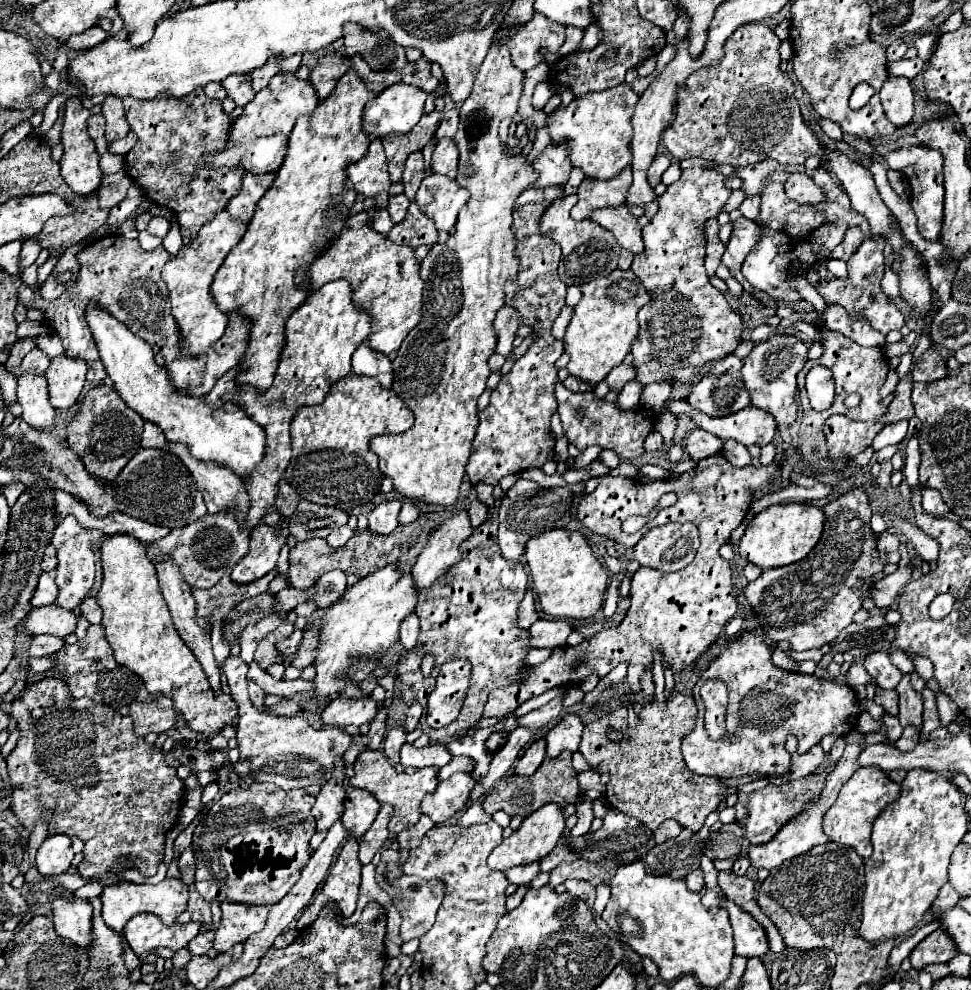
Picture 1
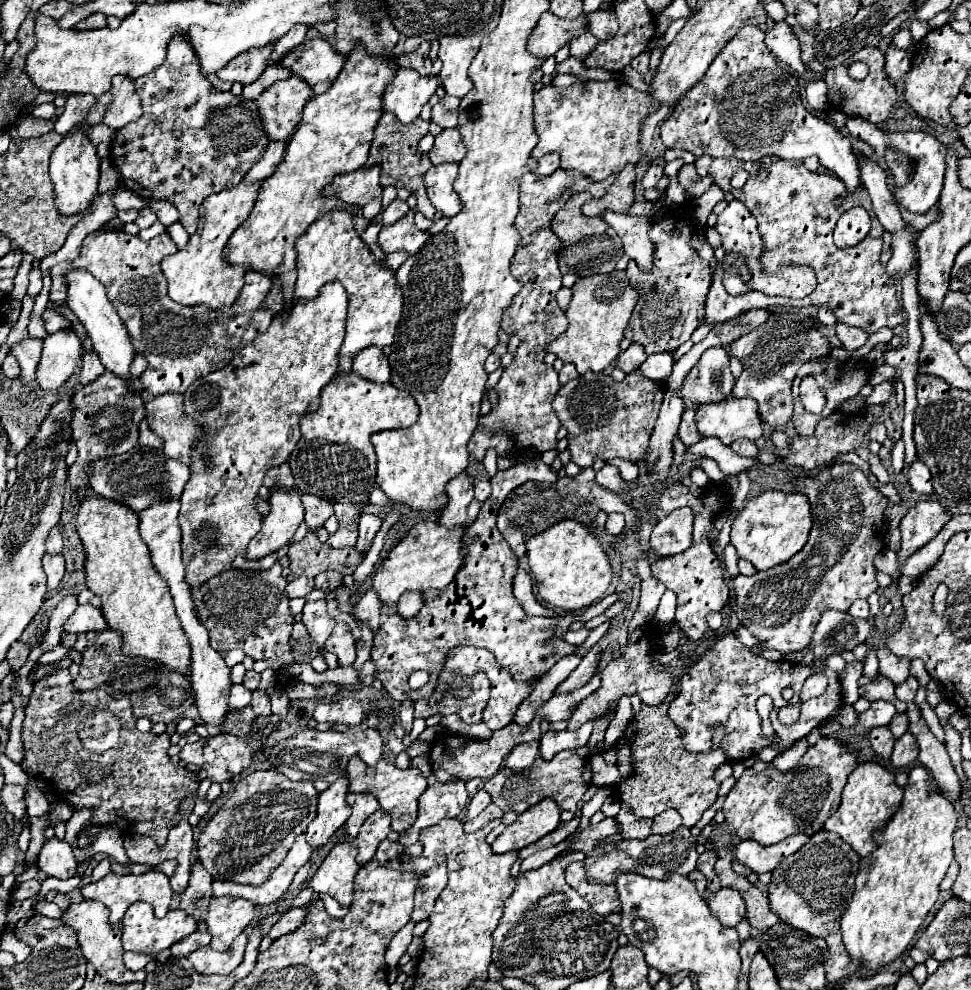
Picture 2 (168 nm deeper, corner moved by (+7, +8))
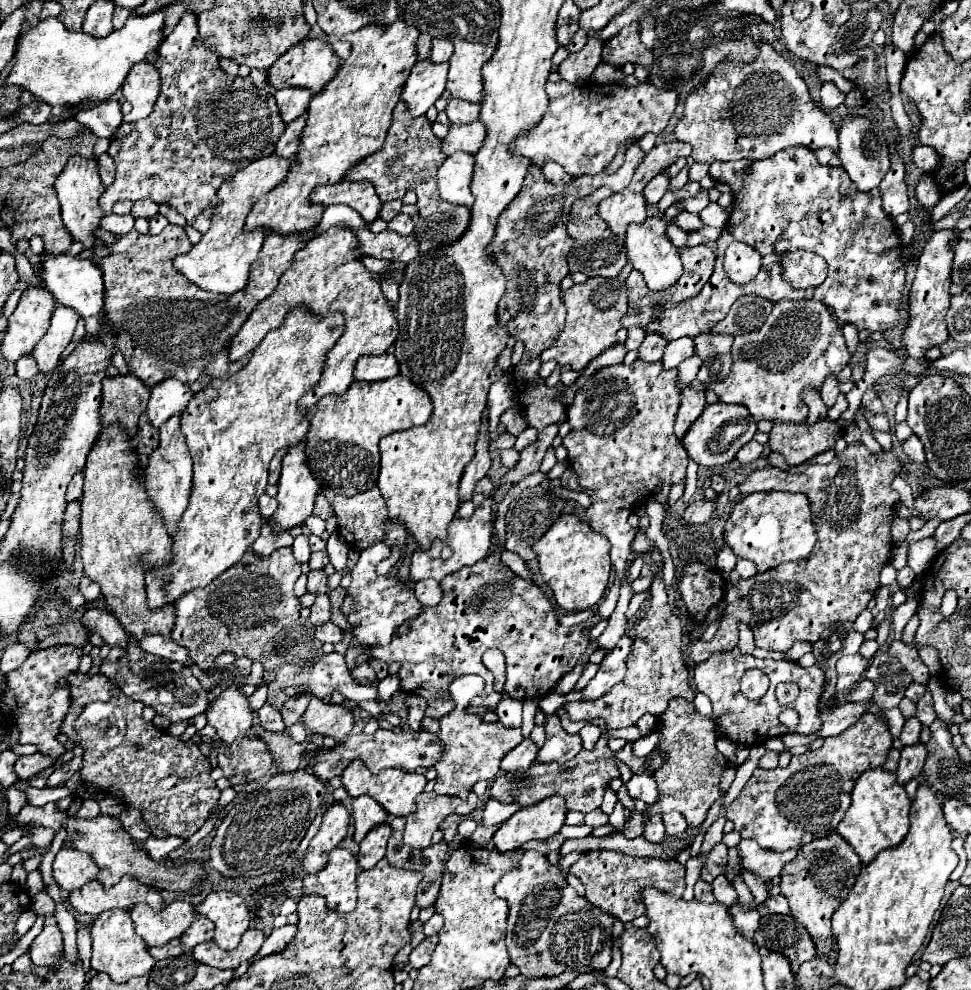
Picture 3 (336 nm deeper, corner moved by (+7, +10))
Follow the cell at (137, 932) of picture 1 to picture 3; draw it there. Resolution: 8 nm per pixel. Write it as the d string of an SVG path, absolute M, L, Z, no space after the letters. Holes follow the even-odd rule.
M174 900L158 914L152 912L148 904L138 904L132 910L134 930L148 946L168 944L170 940L178 938L196 918L198 914L194 906L180 900Z

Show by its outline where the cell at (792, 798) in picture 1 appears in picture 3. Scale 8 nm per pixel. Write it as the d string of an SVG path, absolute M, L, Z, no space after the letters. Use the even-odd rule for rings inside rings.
M864 714L854 726L846 728L838 736L824 738L824 746L812 752L806 752L802 756L792 756L790 766L786 768L774 768L774 770L762 770L758 768L752 778L742 788L740 796L726 808L726 820L734 822L734 830L740 832L742 838L756 840L762 848L784 852L790 848L802 848L808 842L816 838L826 838L836 830L836 826L842 822L848 806L852 804L852 788L860 774L864 774L868 768L878 768L886 762L888 750L892 748L892 736L876 714Z

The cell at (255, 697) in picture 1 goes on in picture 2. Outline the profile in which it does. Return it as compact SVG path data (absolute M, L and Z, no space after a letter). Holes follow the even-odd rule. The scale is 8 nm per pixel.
M254 690L252 692L252 710L260 716L268 716L270 714L270 698L264 690Z

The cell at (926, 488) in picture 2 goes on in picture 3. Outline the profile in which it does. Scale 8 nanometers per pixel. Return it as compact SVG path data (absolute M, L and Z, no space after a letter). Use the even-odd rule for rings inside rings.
M912 434L902 446L904 446L906 456L908 456L912 462L916 462L916 464L924 464L924 462L926 462L926 460L924 460L924 446L922 446L922 442L920 442L920 438L918 438L916 434Z

